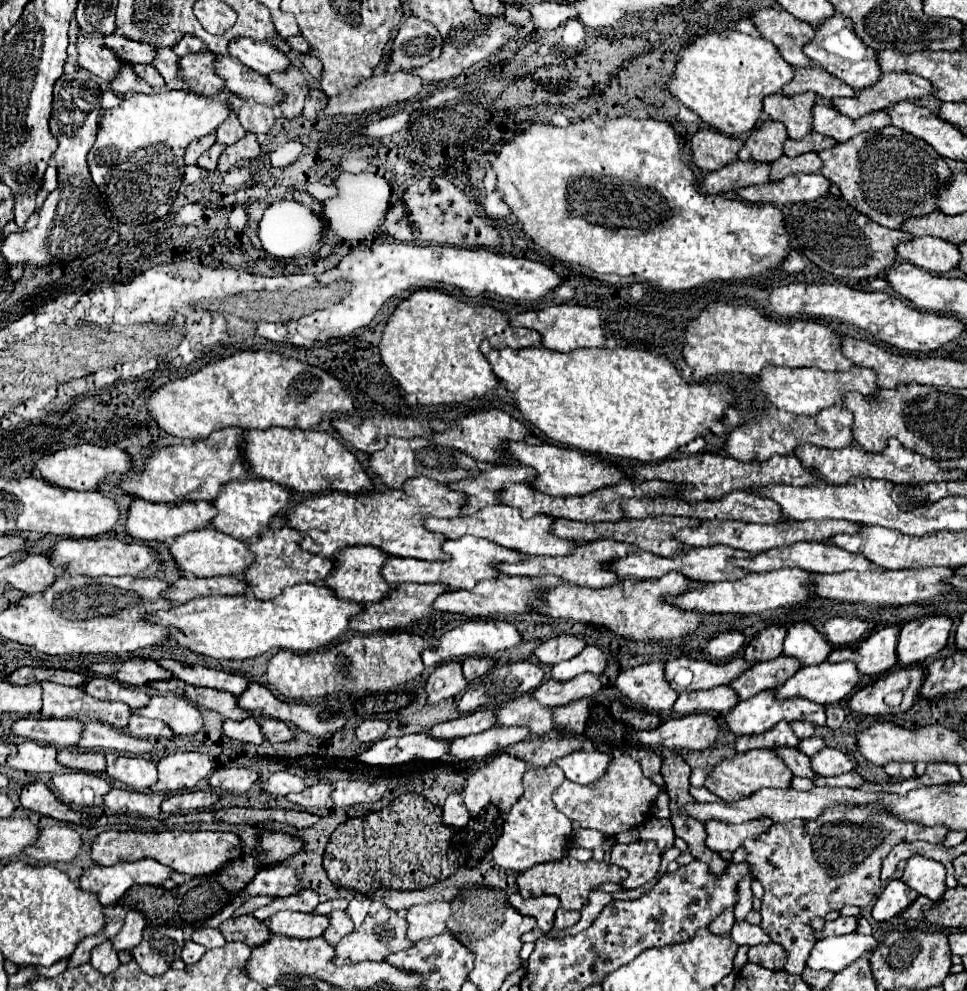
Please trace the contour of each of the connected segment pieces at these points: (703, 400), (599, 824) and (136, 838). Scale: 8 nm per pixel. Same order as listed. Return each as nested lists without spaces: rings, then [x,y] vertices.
[[[483,342],[481,352],[487,356],[497,378],[507,390],[513,392],[517,408],[523,412],[523,416],[549,438],[577,450],[601,452],[639,462],[661,462],[691,440],[711,434],[709,422],[721,422],[727,408],[731,408],[737,398],[725,386],[725,382],[685,382],[667,358],[645,350],[593,348],[563,354],[549,348],[491,350],[489,344]]]
[[[615,754],[607,774],[601,780],[589,786],[579,786],[579,784],[573,784],[571,780],[565,780],[555,790],[553,802],[567,818],[577,820],[581,828],[595,828],[607,836],[617,836],[645,822],[651,816],[651,808],[653,808],[651,804],[655,804],[661,792],[663,792],[661,786],[653,784],[649,778],[641,774],[637,760],[633,760],[627,754]]]
[[[103,832],[93,840],[91,858],[101,866],[153,858],[181,874],[213,876],[225,864],[239,860],[241,854],[241,838],[229,832]]]

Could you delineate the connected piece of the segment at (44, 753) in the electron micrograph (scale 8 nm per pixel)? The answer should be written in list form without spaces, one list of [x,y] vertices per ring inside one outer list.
[[[23,742],[19,744],[19,754],[9,758],[7,764],[15,770],[25,772],[59,772],[59,764],[55,760],[57,750],[53,746],[41,746],[37,742]]]

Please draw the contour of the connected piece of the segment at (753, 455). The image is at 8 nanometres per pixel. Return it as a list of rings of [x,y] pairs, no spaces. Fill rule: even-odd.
[[[831,406],[819,412],[817,416],[797,416],[791,412],[781,412],[777,408],[769,408],[759,422],[747,422],[735,428],[725,444],[725,454],[733,456],[741,462],[749,460],[769,460],[771,456],[789,456],[801,444],[813,444],[821,448],[847,448],[855,444],[853,438],[853,412],[843,406]]]

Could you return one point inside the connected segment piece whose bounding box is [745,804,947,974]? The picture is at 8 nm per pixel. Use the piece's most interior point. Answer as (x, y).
(807, 869)

